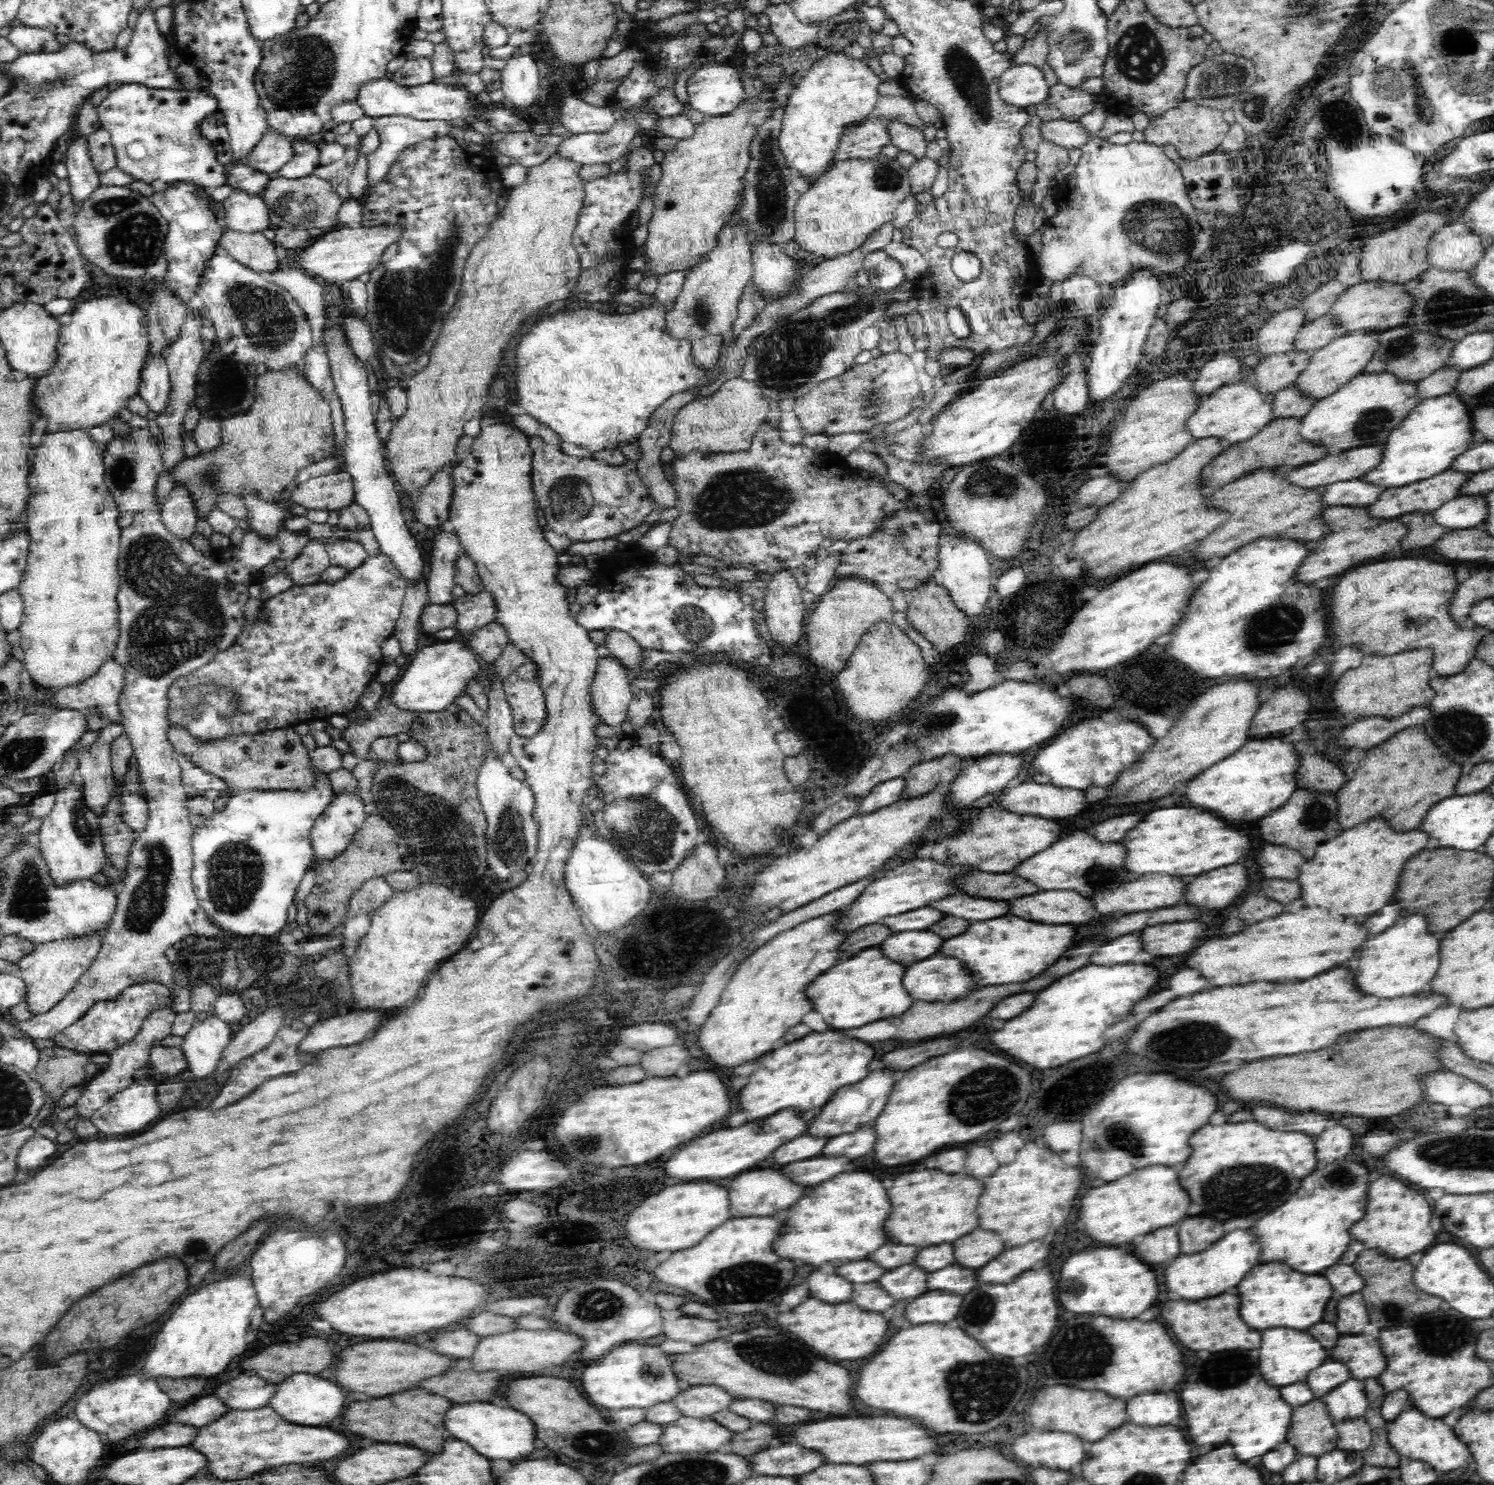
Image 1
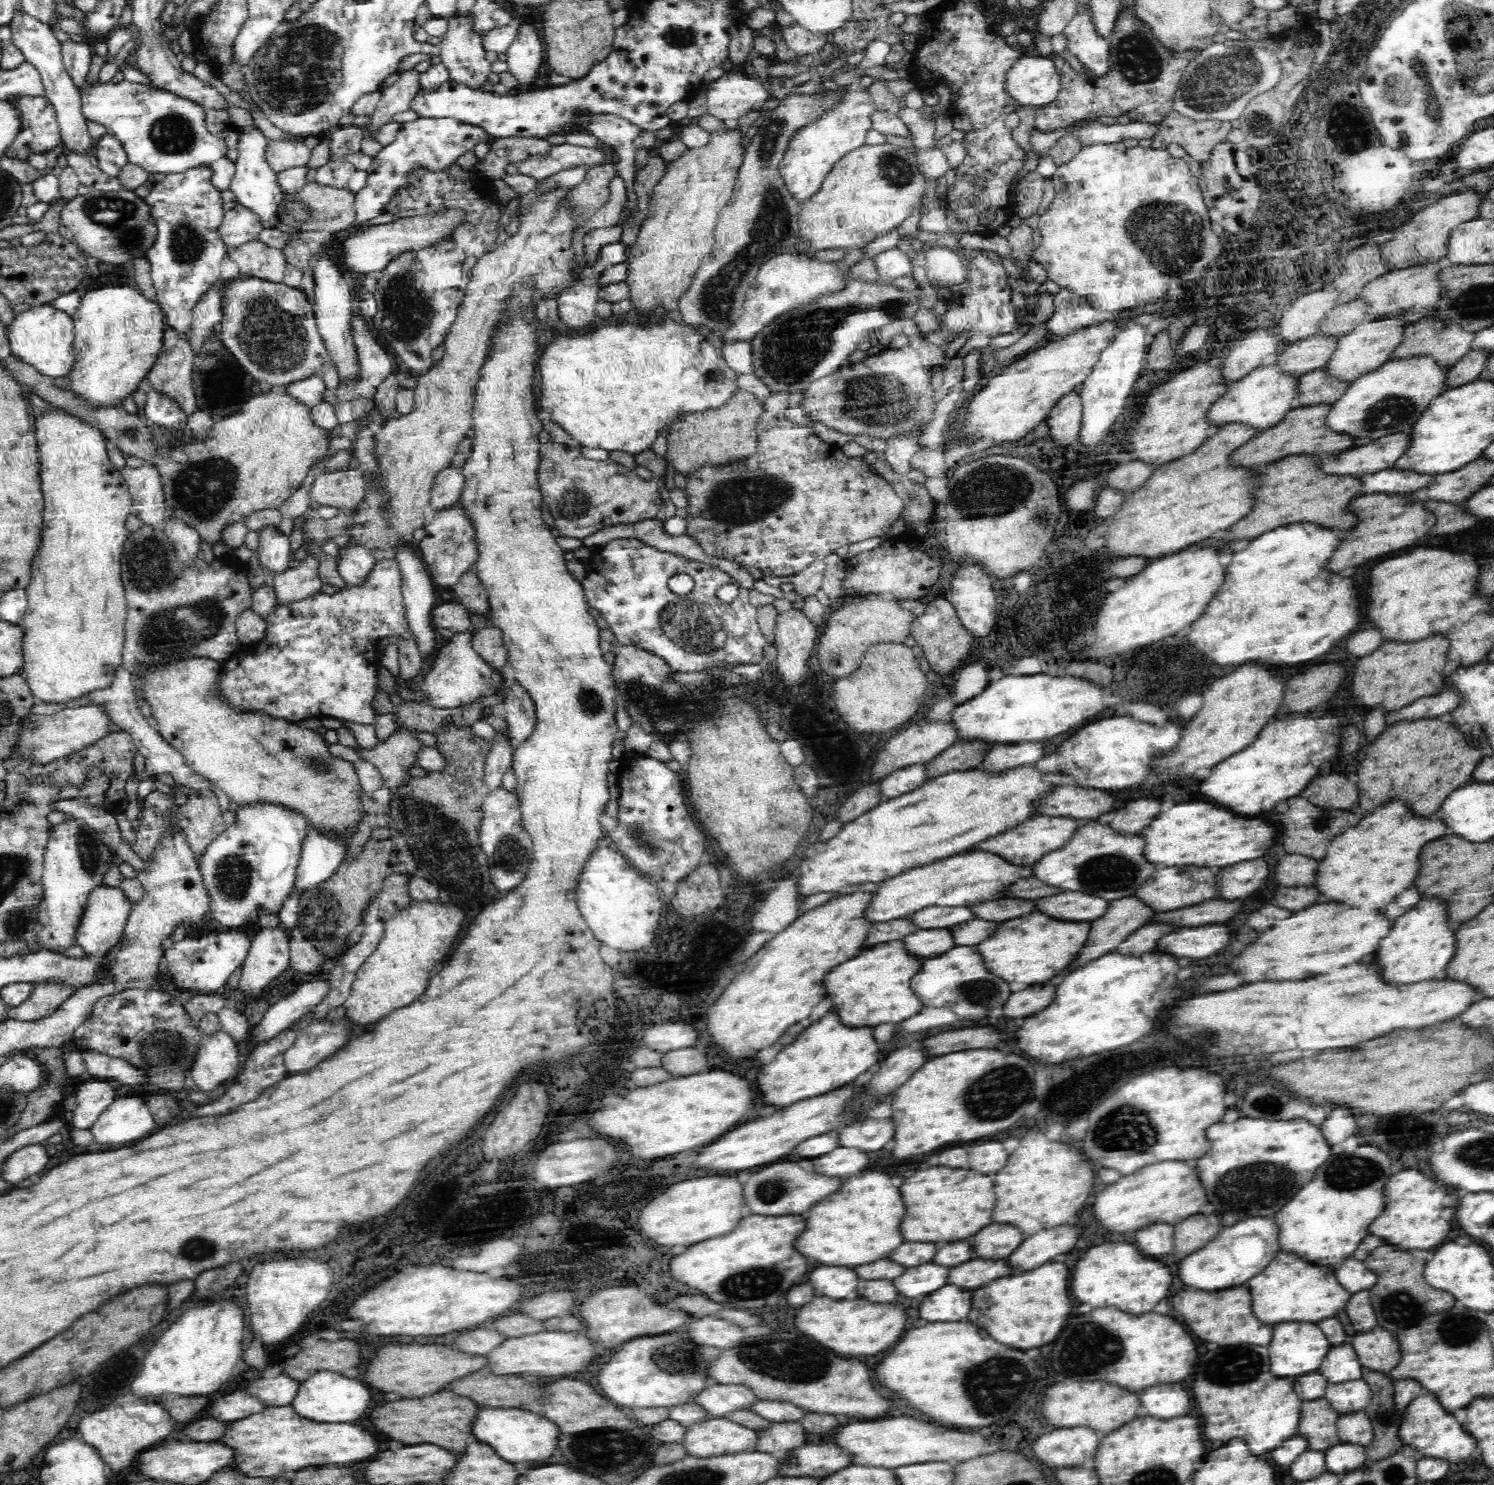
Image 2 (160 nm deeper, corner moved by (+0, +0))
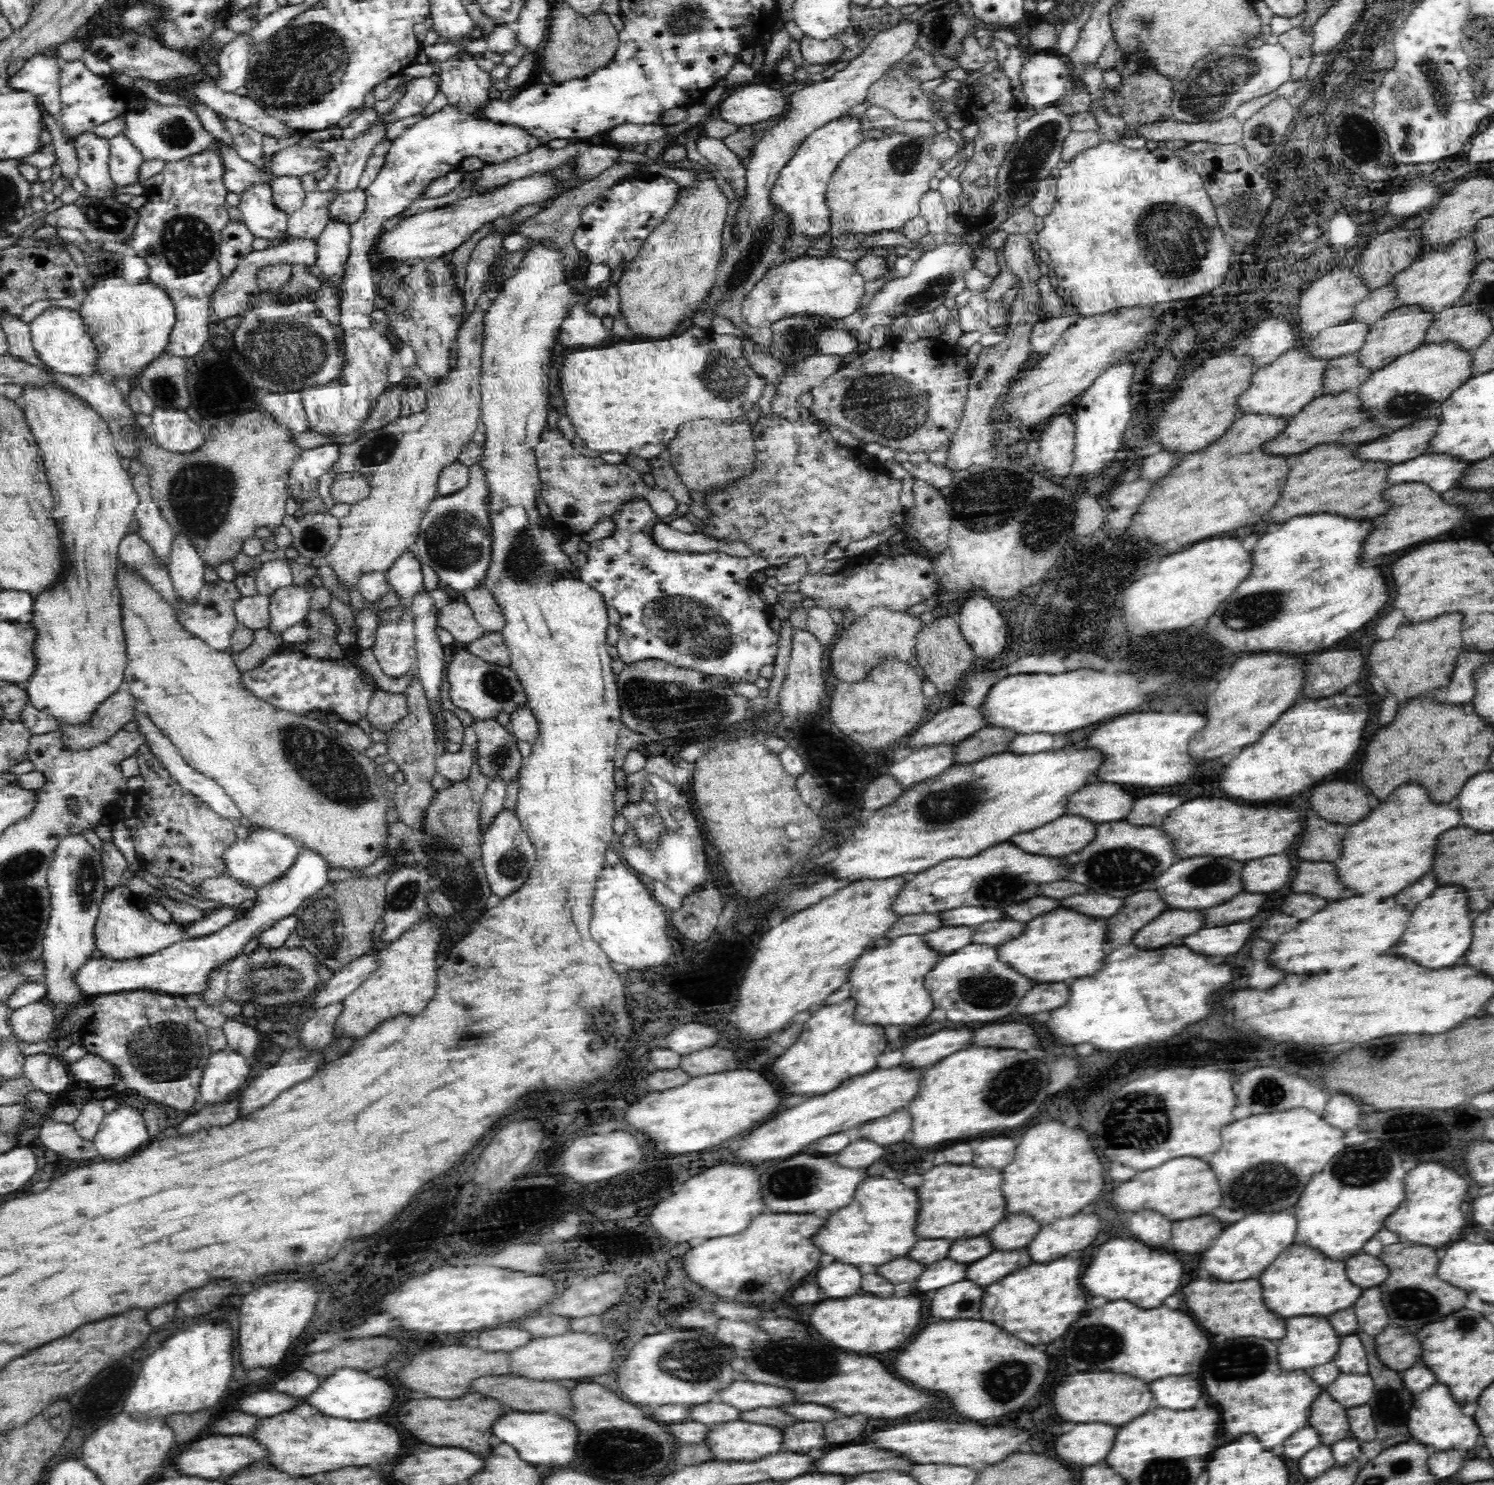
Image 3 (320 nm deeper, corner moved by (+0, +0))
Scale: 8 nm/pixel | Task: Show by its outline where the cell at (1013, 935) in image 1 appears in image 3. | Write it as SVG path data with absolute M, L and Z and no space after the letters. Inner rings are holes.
M1060 908L1030 920L1022 936L998 946L998 956L1002 962L1008 962L1014 970L1036 982L1064 982L1074 976L1086 976L1086 972L1098 968L1098 960L1106 956L1102 932L1106 932L1104 918L1090 918L1076 910Z

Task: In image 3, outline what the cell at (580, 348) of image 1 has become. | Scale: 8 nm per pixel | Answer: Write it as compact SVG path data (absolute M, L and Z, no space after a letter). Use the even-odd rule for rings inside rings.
M696 325L666 340L644 339L636 342L614 342L608 346L578 348L564 356L562 394L566 400L566 414L570 416L576 437L586 441L588 448L598 452L618 452L643 459L658 458L678 428L701 419L734 420L754 408L760 400L767 380L750 367L743 352L743 340L730 334L718 334Z

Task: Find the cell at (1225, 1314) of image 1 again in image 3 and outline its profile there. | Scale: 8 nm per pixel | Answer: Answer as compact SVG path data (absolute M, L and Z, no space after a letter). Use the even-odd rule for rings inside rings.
M1256 1278L1238 1284L1214 1284L1214 1280L1192 1280L1186 1288L1182 1288L1182 1292L1186 1294L1188 1310L1194 1314L1198 1324L1212 1334L1224 1334L1226 1338L1282 1338L1282 1328L1286 1328L1286 1322L1282 1320L1282 1316L1270 1316L1270 1312L1262 1308L1262 1284L1258 1284Z

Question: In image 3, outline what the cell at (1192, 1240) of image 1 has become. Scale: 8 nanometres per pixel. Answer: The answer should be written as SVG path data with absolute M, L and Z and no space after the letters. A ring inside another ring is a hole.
M1194 1216L1190 1220L1180 1220L1172 1224L1170 1250L1182 1250L1188 1254L1202 1252L1214 1245L1222 1232L1222 1224L1212 1216Z

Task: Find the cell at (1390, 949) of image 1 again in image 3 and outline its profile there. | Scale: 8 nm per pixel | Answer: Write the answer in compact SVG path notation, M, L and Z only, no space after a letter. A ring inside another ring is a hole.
M1460 886L1438 887L1434 894L1418 904L1412 912L1412 922L1406 928L1402 940L1396 944L1396 954L1414 960L1416 964L1440 970L1458 962L1466 954L1466 944L1470 944L1470 912L1466 912L1466 896L1462 896Z

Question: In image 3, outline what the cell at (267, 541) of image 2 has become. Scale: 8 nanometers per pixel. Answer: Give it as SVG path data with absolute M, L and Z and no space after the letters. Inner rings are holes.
M261 559L258 575L255 578L258 594L270 597L276 588L292 583L292 571L284 560Z

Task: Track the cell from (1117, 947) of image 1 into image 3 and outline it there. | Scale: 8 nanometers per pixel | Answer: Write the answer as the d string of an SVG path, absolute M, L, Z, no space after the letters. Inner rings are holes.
M1168 910L1146 924L1134 936L1134 944L1142 950L1154 950L1168 944L1176 946L1182 936L1198 932L1198 928L1202 928L1202 924L1198 924L1198 916L1194 916L1194 910Z

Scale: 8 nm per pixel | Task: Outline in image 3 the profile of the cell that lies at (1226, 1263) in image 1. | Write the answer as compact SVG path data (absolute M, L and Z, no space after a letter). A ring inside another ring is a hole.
M1290 1208L1280 1212L1252 1212L1220 1234L1214 1245L1202 1254L1200 1268L1224 1282L1256 1278L1258 1272L1264 1272L1290 1246L1290 1240L1294 1240L1294 1212Z

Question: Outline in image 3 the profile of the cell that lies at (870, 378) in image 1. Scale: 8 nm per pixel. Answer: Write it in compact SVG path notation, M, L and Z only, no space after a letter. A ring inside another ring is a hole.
M920 338L915 342L892 342L877 350L869 350L854 358L852 362L844 363L841 367L826 377L826 380L820 381L818 385L811 388L813 404L809 411L819 419L820 422L832 422L846 430L851 436L861 440L862 444L867 442L878 442L882 446L890 446L895 450L902 450L912 454L914 452L934 452L943 446L950 445L951 440L956 435L962 414L964 414L964 406L968 396L968 382L971 373L968 367L968 358L965 356L955 356L955 348L952 345L946 345L940 338Z

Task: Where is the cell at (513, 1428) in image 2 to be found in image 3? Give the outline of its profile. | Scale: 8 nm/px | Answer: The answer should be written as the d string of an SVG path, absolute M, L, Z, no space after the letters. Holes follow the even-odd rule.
M507 1412L492 1426L492 1432L498 1440L514 1446L523 1461L550 1468L570 1464L570 1456L574 1456L574 1440L578 1440L578 1432L574 1432L574 1424L570 1424L570 1420L562 1420L562 1416L549 1412Z

